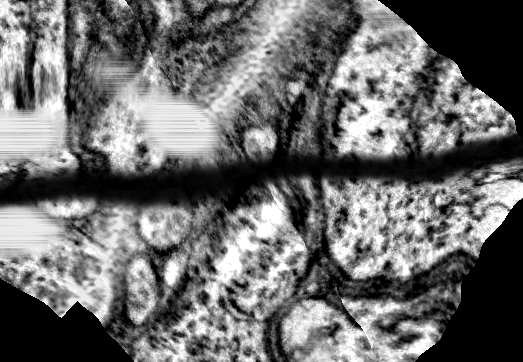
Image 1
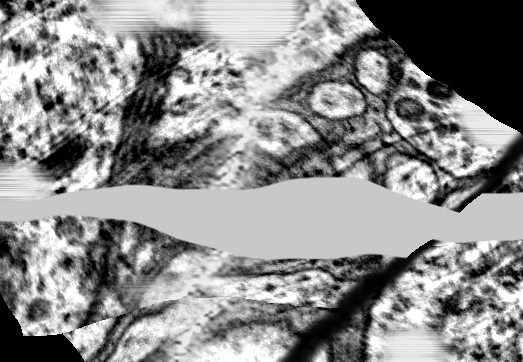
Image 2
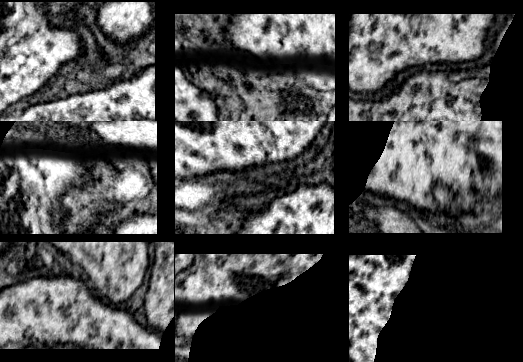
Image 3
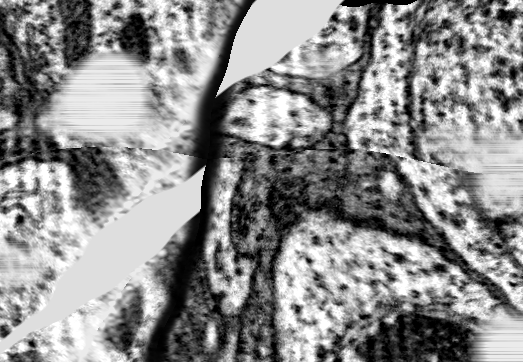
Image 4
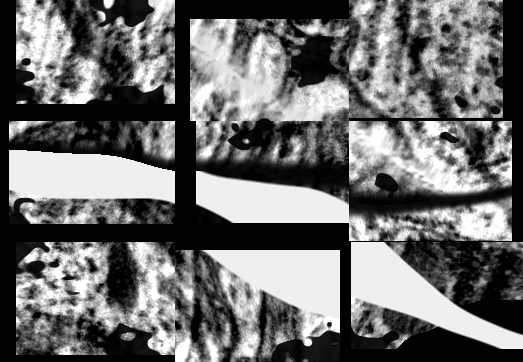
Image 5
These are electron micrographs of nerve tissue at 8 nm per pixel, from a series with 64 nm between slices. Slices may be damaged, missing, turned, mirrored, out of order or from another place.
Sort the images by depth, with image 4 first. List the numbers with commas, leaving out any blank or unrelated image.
4, 5, 2, 3, 1

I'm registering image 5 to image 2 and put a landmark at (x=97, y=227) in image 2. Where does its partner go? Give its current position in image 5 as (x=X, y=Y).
(x=174, y=257)

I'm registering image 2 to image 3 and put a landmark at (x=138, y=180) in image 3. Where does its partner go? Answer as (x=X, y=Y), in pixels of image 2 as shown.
(x=305, y=314)

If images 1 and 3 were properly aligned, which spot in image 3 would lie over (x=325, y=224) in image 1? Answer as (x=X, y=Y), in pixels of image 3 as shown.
(x=286, y=166)

